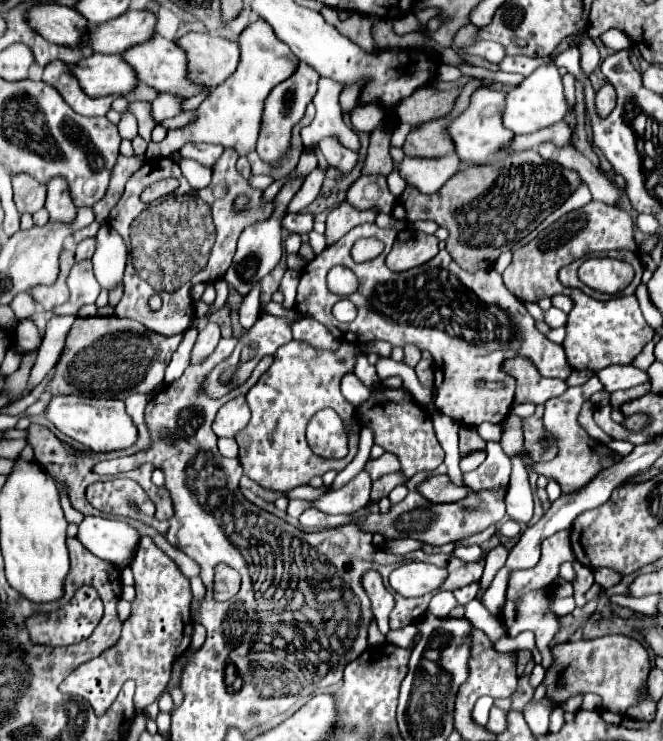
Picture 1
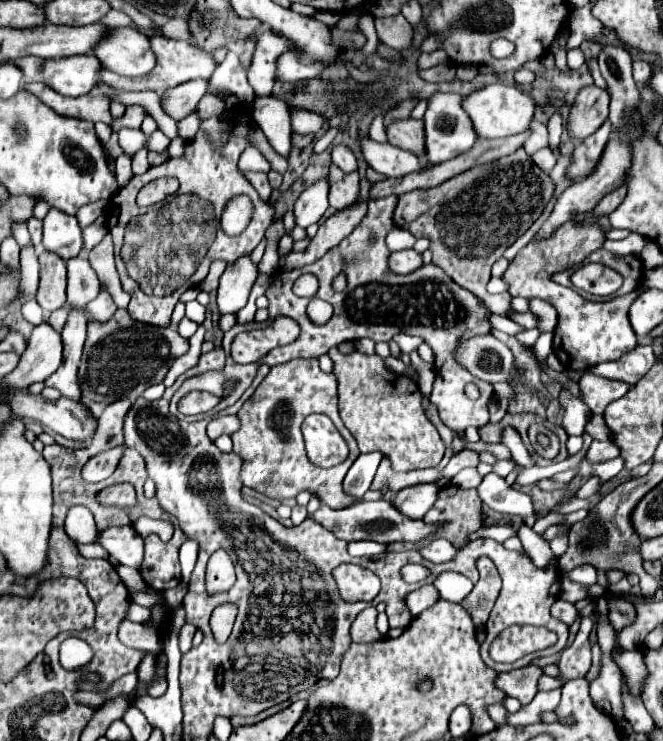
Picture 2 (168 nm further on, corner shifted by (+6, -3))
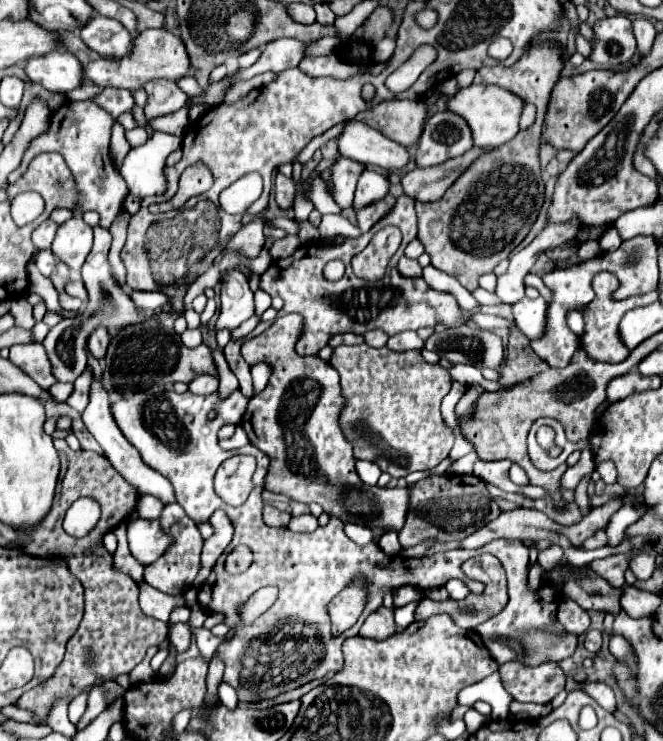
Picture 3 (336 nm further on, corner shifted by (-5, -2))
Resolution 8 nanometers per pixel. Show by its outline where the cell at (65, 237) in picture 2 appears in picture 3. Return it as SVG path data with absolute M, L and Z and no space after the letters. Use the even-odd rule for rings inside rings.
M71 217L63 225L59 225L51 251L59 261L67 263L71 271L79 271L85 263L87 253L91 251L91 245L93 229L81 217Z

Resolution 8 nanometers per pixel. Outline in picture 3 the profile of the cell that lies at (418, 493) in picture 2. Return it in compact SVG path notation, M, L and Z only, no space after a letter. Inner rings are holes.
M289 313L277 317L265 333L253 339L245 339L241 343L241 355L245 357L247 363L267 361L273 365L273 373L267 387L249 401L247 413L241 421L241 427L247 431L249 441L271 459L269 473L265 477L265 489L271 493L285 495L299 503L319 503L329 515L335 515L345 523L401 529L407 519L411 489L409 487L381 489L381 487L367 487L365 483L361 483L355 471L357 459L353 457L353 447L343 437L343 431L339 431L339 413L343 411L339 373L333 365L329 365L329 361L323 361L317 355L313 357L297 355L295 341L299 339L299 333L303 333L303 317L299 317L297 313Z

